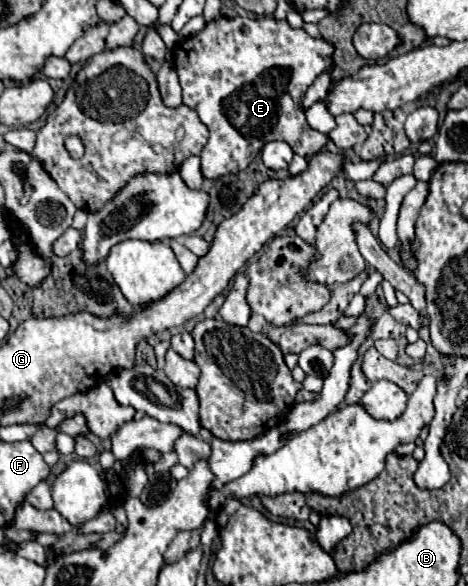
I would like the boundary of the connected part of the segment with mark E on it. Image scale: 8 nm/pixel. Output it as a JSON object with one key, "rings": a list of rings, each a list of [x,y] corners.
{"rings":[[[219,16],[207,22],[207,26],[199,34],[185,40],[181,38],[173,46],[173,66],[179,74],[183,104],[193,108],[199,120],[209,130],[209,142],[199,154],[201,174],[207,180],[245,170],[261,152],[263,144],[273,140],[287,142],[291,150],[303,158],[315,156],[329,142],[327,134],[321,134],[307,124],[301,100],[307,88],[313,84],[313,80],[323,70],[331,70],[331,44],[327,44],[323,38],[311,38],[303,28],[291,28],[287,20],[275,20],[273,16]]]}

